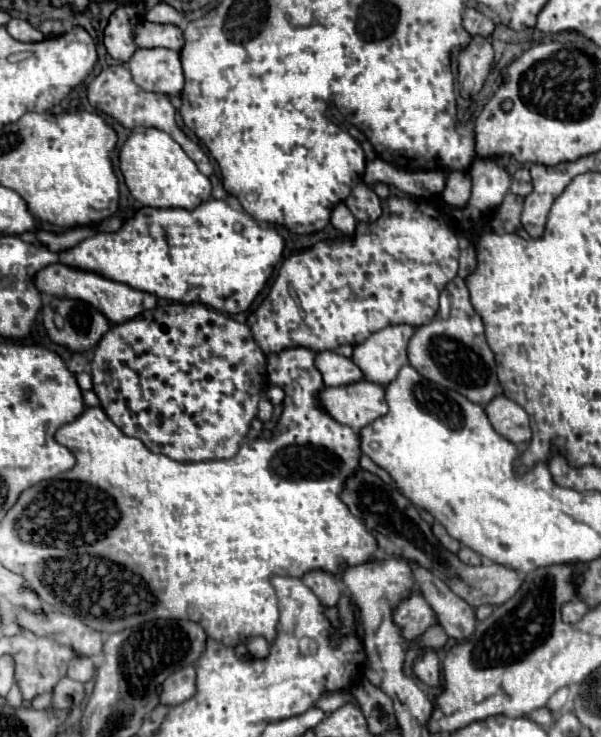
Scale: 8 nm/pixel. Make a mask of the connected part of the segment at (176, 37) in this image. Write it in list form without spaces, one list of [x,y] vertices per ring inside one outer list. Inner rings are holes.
[[[142,21],[136,27],[136,35],[134,41],[138,47],[142,49],[154,49],[154,47],[166,47],[166,49],[174,49],[180,51],[184,45],[184,35],[178,27],[174,25],[156,25],[156,23],[148,23]]]

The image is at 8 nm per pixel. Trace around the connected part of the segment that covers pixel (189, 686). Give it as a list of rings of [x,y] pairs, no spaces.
[[[192,665],[182,667],[174,675],[170,675],[170,679],[166,679],[166,683],[162,685],[160,703],[174,707],[188,701],[194,693],[196,693],[196,671]]]

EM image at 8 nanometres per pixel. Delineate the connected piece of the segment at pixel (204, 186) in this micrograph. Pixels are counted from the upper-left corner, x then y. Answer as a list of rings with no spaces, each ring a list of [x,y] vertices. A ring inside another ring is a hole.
[[[152,127],[130,133],[124,145],[120,147],[118,159],[130,195],[146,207],[162,207],[162,209],[182,207],[192,211],[212,197],[208,177],[202,175],[196,163],[182,151],[182,147],[168,133],[160,129]]]

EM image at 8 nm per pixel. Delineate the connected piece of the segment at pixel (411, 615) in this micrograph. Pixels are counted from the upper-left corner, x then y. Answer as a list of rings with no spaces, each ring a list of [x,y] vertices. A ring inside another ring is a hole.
[[[412,593],[412,597],[404,599],[396,611],[394,611],[394,621],[400,627],[402,635],[408,641],[414,641],[418,635],[422,635],[430,625],[436,623],[436,615],[432,607],[424,601],[420,593]]]

